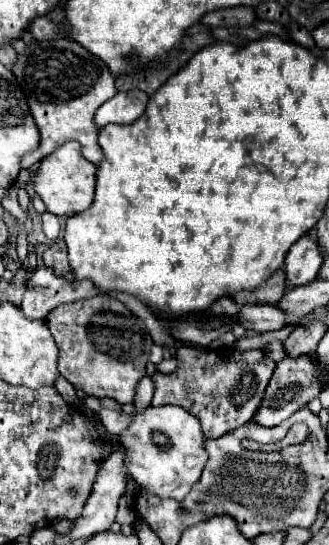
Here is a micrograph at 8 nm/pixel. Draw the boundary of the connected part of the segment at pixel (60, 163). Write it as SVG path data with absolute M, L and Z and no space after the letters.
M67 141L65 145L57 147L51 155L47 155L33 177L33 185L37 195L43 199L49 213L55 215L73 215L85 211L95 197L95 183L97 183L97 165L87 161L81 153L81 145L77 141Z

